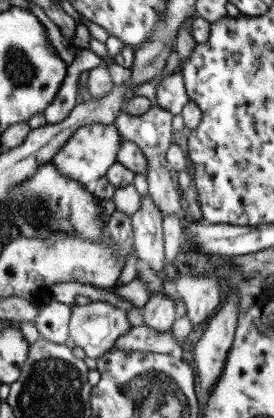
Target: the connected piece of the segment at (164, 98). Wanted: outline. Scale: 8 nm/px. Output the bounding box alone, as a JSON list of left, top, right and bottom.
[155,71,191,115]

